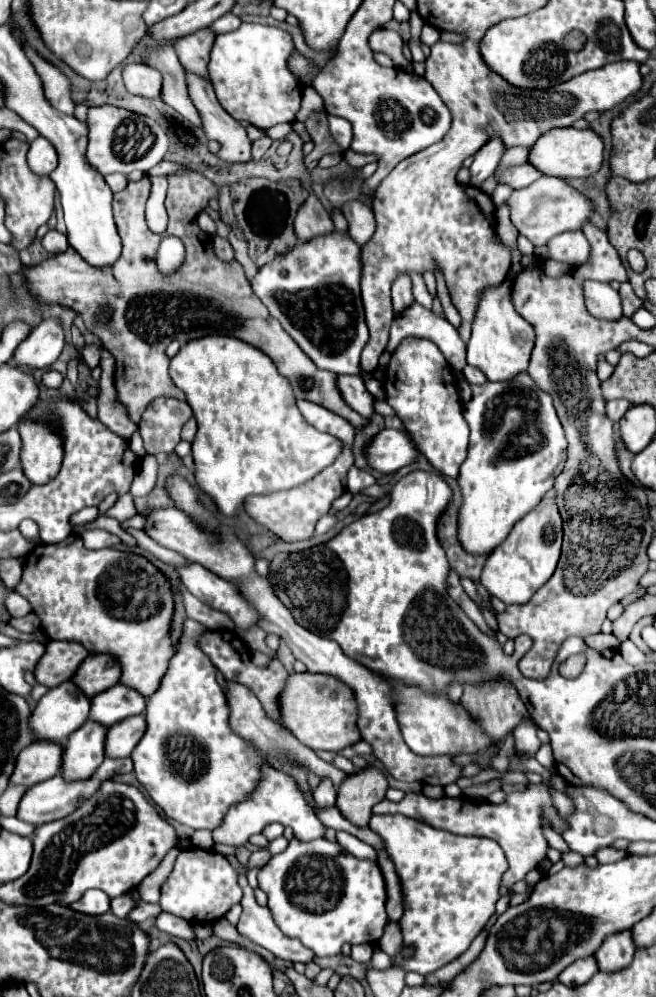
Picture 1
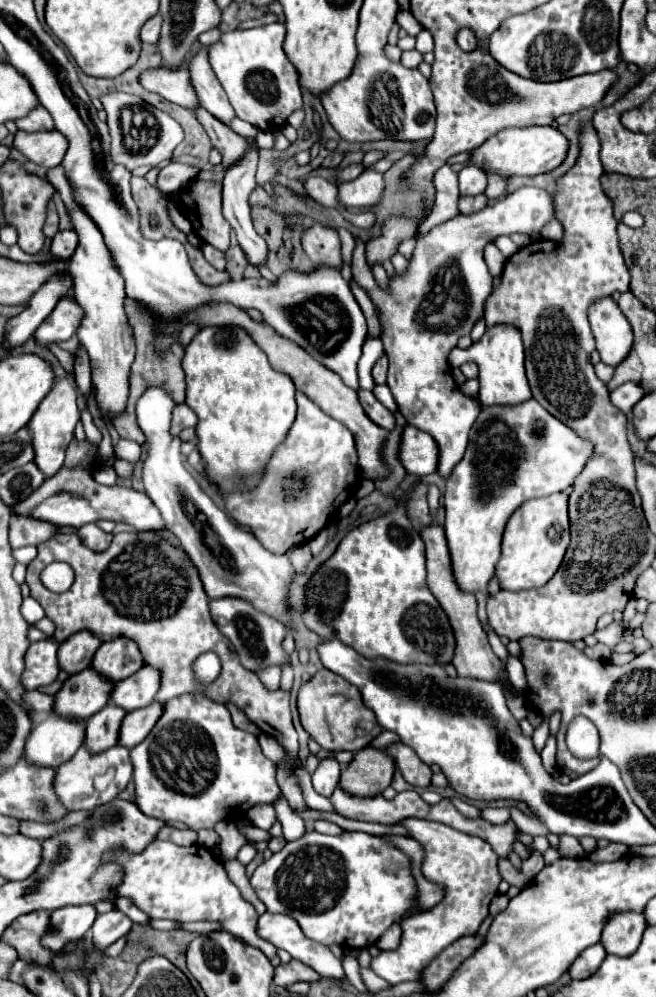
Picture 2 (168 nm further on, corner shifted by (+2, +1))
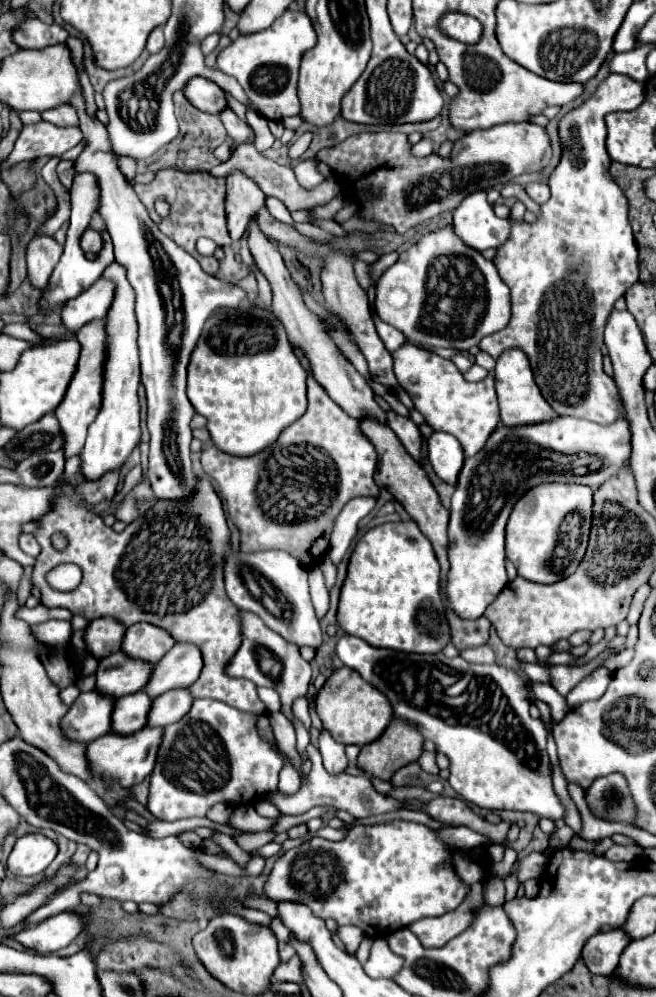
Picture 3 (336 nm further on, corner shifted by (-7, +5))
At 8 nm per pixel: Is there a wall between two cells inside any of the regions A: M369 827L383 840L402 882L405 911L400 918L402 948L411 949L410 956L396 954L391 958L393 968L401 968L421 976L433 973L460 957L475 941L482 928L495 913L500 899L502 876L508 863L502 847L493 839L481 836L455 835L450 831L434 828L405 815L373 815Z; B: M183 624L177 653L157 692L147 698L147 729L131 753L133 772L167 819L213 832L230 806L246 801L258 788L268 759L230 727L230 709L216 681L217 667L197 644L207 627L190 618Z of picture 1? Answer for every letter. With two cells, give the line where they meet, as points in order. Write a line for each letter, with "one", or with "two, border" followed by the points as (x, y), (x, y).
A: one
B: one

